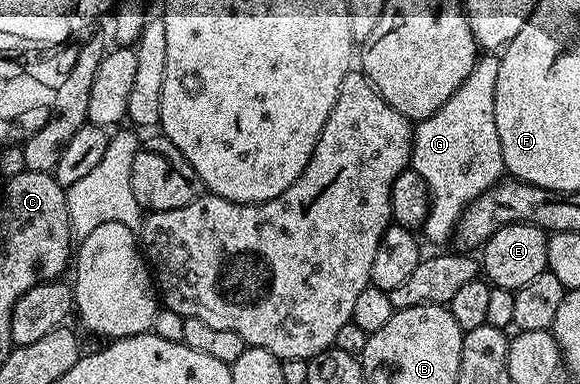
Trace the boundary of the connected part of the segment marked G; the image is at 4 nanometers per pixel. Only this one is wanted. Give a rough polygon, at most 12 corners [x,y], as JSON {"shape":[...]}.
{"shape":[[500,55],[413,129],[441,244],[505,172],[495,130]]}

